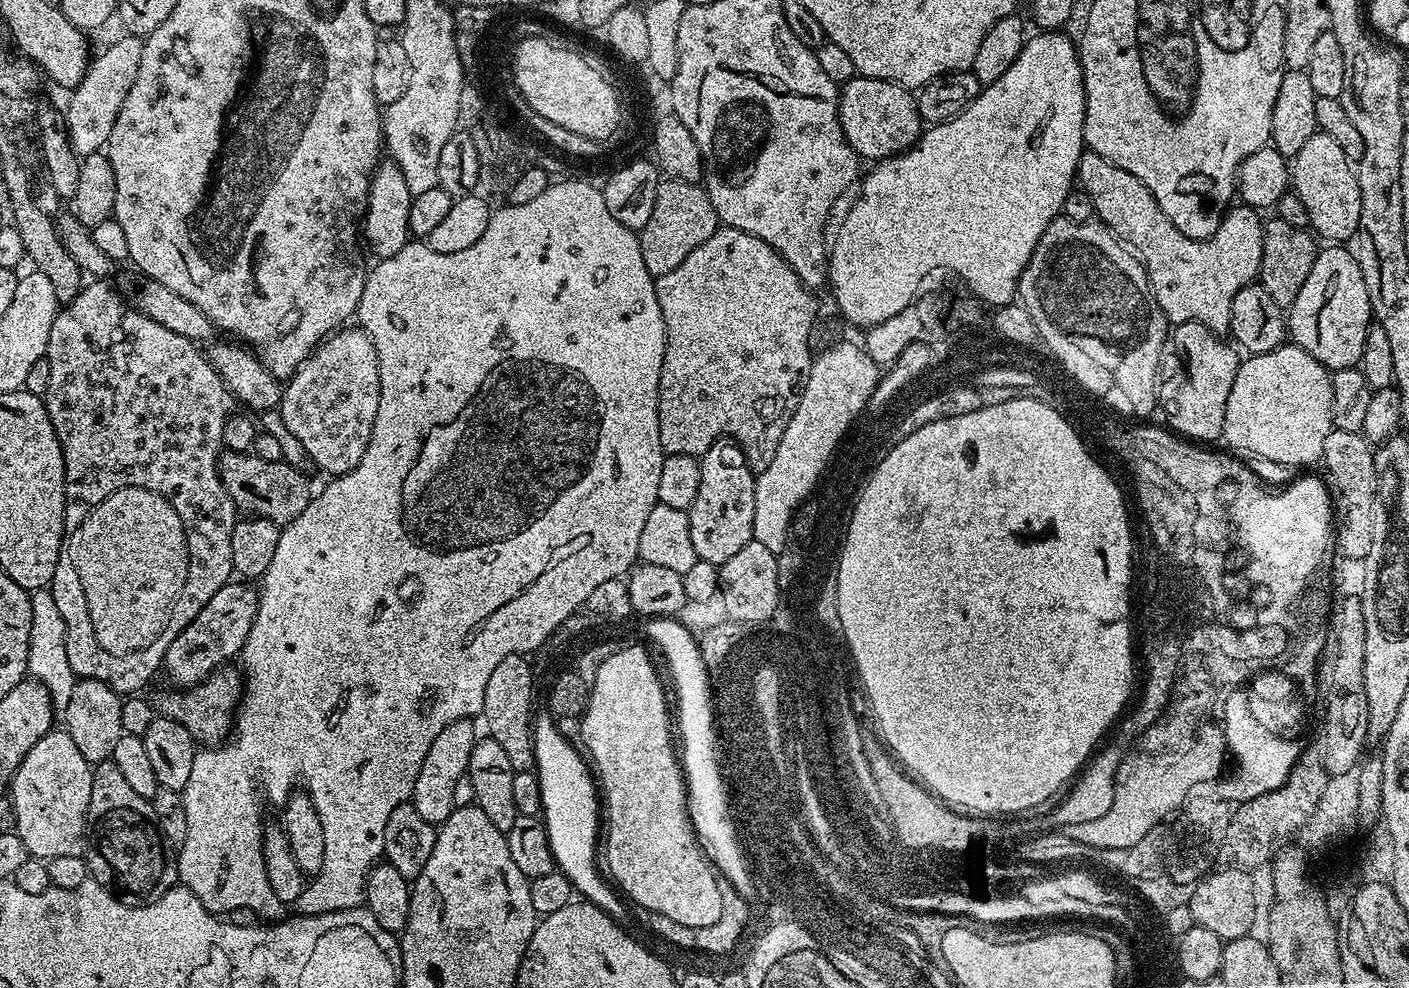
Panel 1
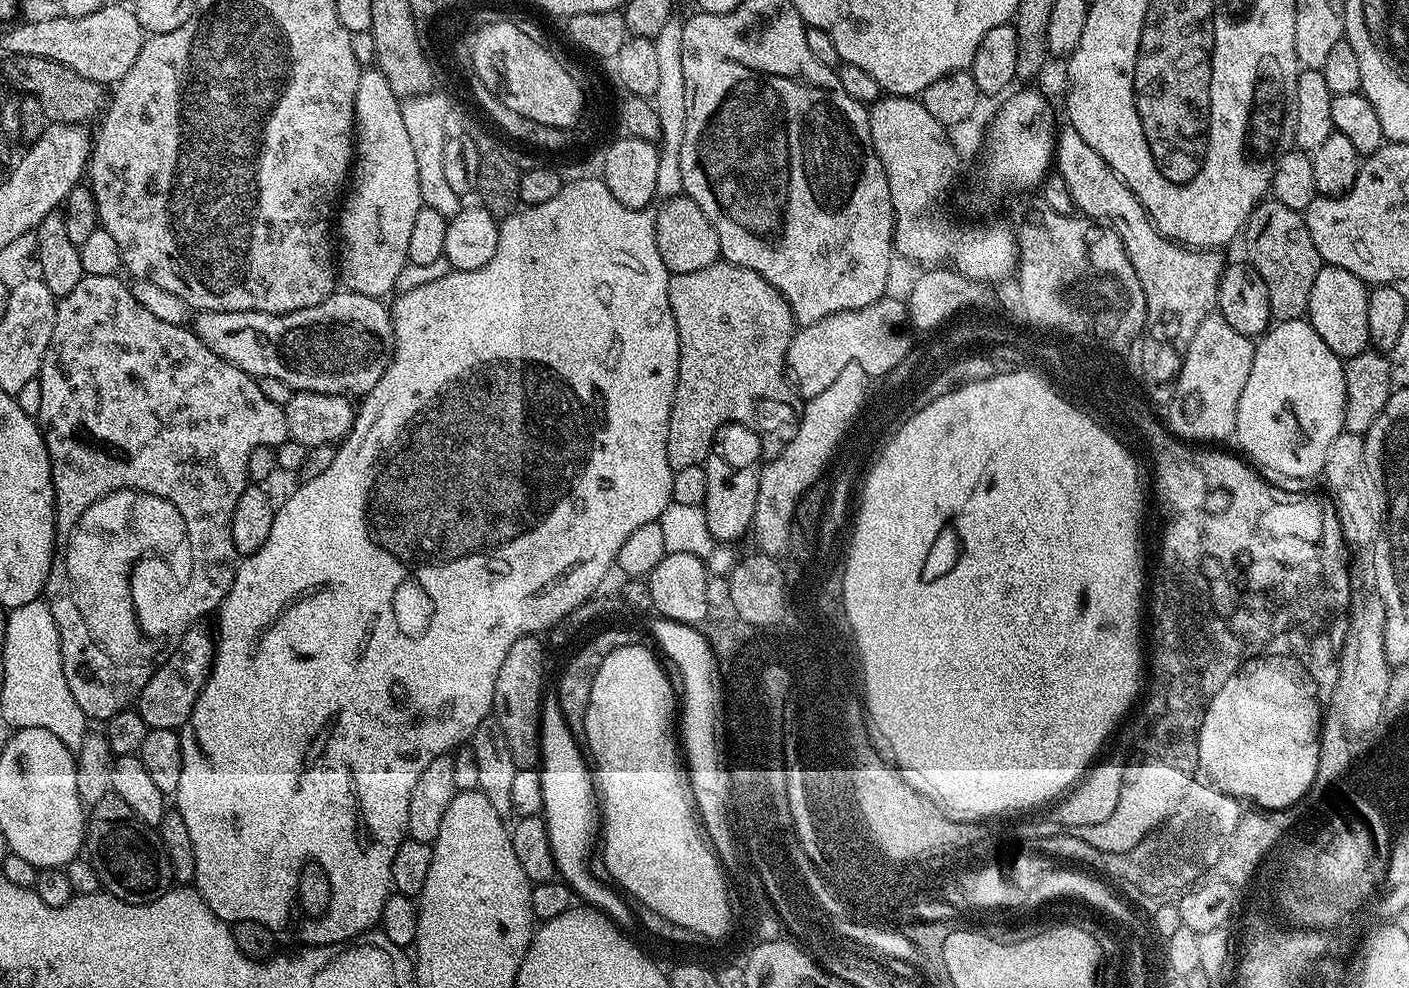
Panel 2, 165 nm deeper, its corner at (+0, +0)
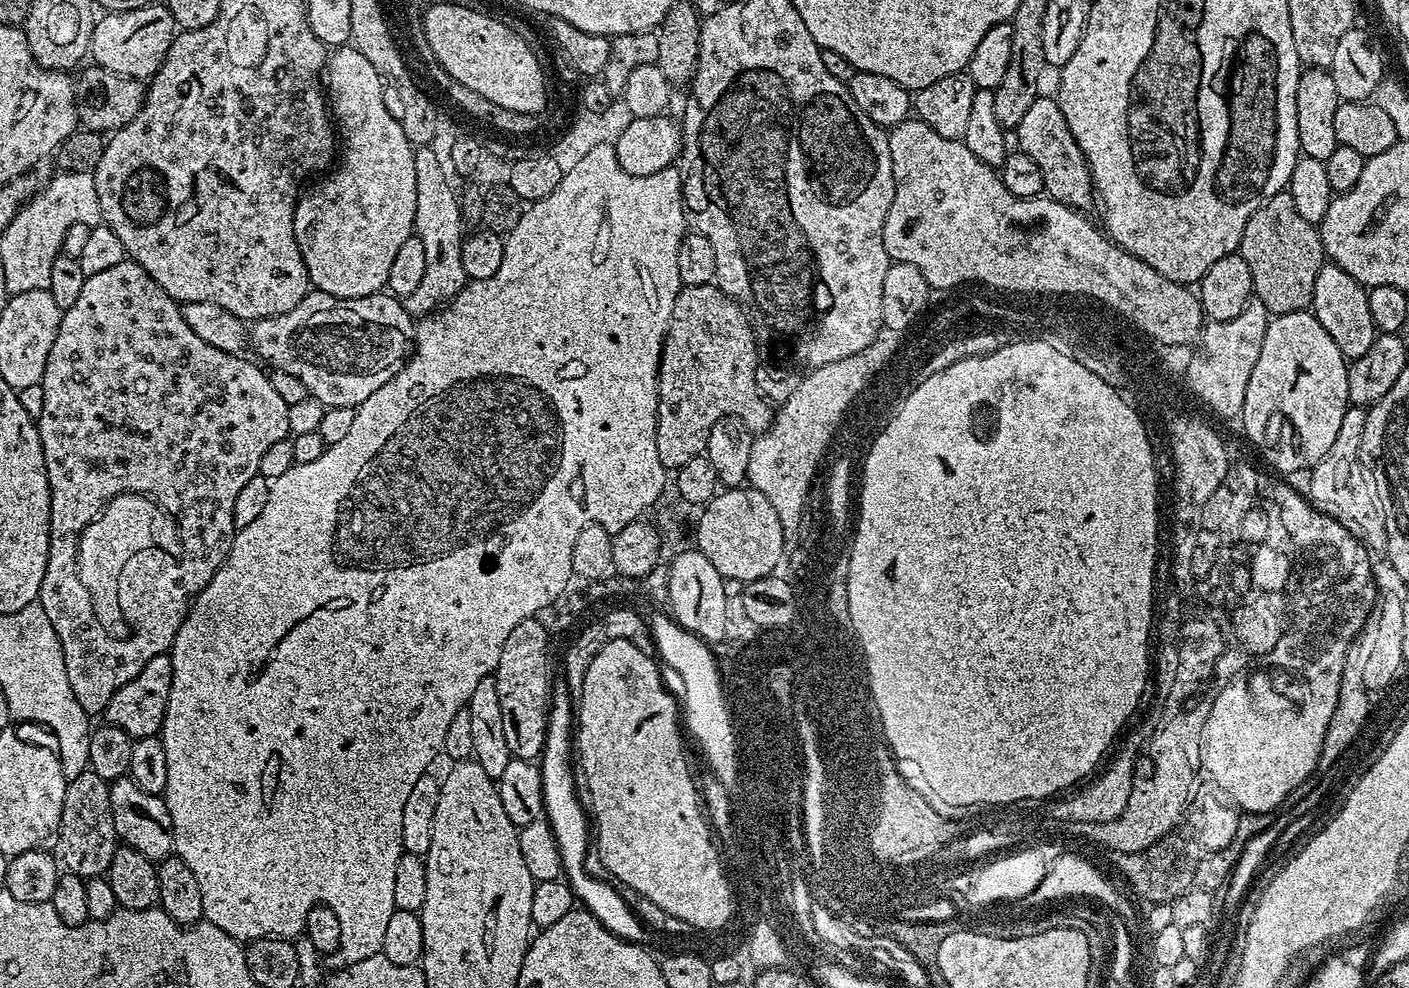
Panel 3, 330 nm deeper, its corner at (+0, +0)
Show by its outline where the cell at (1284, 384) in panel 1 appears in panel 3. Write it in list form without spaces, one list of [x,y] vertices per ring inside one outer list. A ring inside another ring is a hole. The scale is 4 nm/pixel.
[[[1311,311],[1291,312],[1269,319],[1266,338],[1262,342],[1262,354],[1250,382],[1246,382],[1244,395],[1244,432],[1248,440],[1260,451],[1260,456],[1269,464],[1269,469],[1280,474],[1310,470],[1324,457],[1326,450],[1334,446],[1342,418],[1350,407],[1348,403],[1348,366],[1342,350],[1334,346],[1334,338],[1322,330],[1322,322]]]

